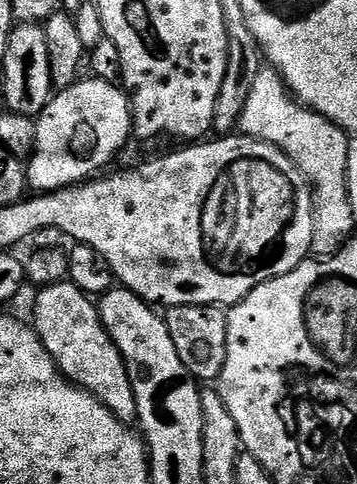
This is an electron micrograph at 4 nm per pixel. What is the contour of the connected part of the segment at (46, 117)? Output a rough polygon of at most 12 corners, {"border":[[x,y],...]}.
{"border":[[94,76],[37,115],[32,191],[78,186],[132,137],[131,104]]}

